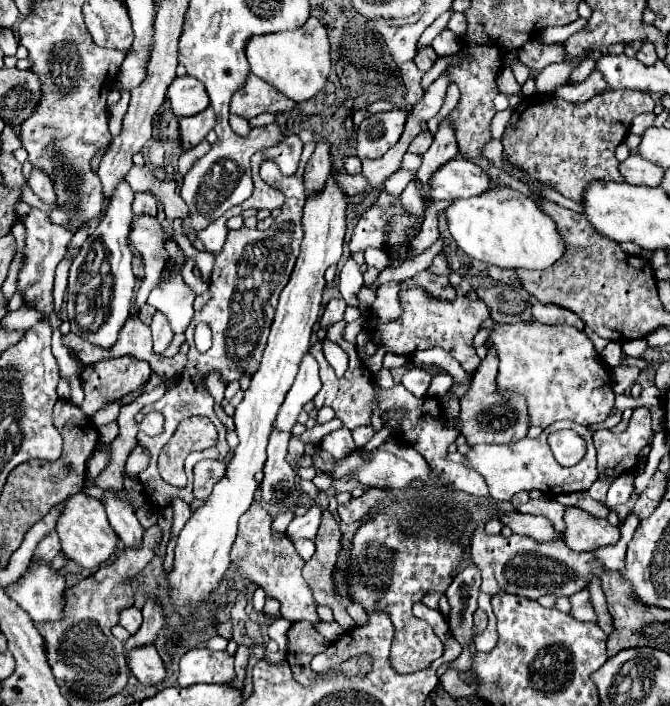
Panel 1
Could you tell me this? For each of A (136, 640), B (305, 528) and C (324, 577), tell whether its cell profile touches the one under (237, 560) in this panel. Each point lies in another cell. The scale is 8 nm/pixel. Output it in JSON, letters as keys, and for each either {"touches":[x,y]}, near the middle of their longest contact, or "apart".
{"A":"apart","B":{"touches":[289,538]},"C":{"touches":[307,584]}}

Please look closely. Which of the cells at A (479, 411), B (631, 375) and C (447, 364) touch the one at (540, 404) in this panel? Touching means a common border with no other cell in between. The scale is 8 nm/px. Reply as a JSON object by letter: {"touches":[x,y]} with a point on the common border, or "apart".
{"A":{"touches":[508,388]},"B":{"touches":[611,382]},"C":"apart"}

